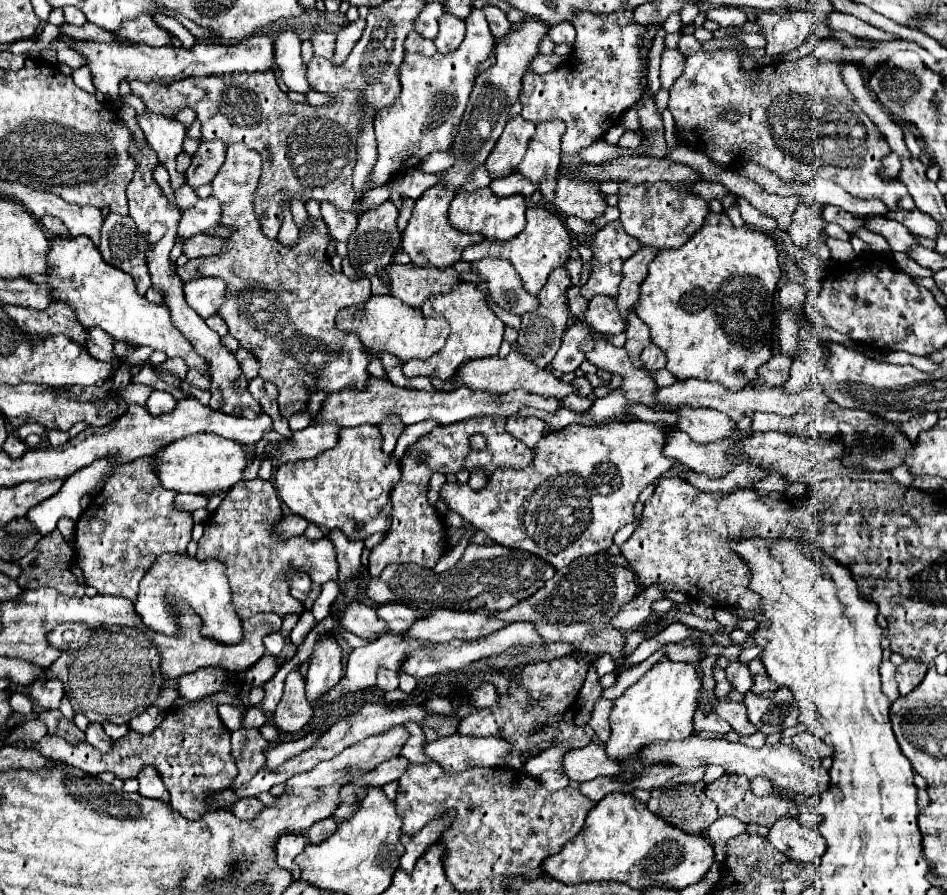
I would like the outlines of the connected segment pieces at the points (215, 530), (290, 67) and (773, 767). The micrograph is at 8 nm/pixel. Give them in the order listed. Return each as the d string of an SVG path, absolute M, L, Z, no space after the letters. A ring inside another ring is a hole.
M260 477L252 481L242 481L230 489L224 497L222 505L206 523L206 531L198 541L198 559L220 559L228 567L242 567L242 563L250 563L250 575L256 569L260 607L252 605L252 615L258 611L274 611L280 617L286 613L300 613L300 603L290 595L290 573L296 571L312 571L314 583L324 584L330 579L338 579L338 563L332 541L322 537L318 541L310 541L304 535L294 535L284 539L276 533L276 523L282 519L282 507L276 495L272 481L264 481Z
M282 31L276 37L276 65L280 67L282 79L290 91L310 93L308 69L300 55L300 37L294 31Z
M690 735L690 737L680 739L680 741L652 743L652 745L644 747L642 759L648 765L652 765L652 763L674 763L674 765L680 765L680 767L698 767L702 763L706 763L706 765L714 763L714 765L724 767L726 773L744 775L748 779L764 775L768 779L772 779L772 783L778 785L778 787L792 789L796 793L806 793L806 795L822 793L824 789L828 789L828 783L830 783L828 771L822 767L822 763L818 759L808 759L798 749L794 749L790 745L782 745L782 743L752 749L752 747L746 747L740 741L730 743L726 739L700 739L698 735Z

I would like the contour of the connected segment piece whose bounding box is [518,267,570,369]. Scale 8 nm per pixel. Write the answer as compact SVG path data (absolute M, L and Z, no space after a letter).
M558 267L556 271L552 271L552 275L548 277L548 283L538 293L538 299L540 299L538 309L522 315L522 327L518 333L518 347L524 355L528 355L528 359L532 359L533 363L542 369L556 355L556 351L560 347L560 339L568 327L568 315L570 315L570 311L566 307L566 289L568 287L570 287L570 275L566 273L564 267Z

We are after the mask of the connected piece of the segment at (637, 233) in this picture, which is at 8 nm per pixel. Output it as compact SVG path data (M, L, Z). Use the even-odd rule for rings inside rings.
M620 183L618 209L620 221L628 235L656 249L680 247L688 239L688 235L694 235L702 227L708 215L708 201L704 201L690 189L692 183L648 183L648 185ZM630 207L634 215L630 215Z

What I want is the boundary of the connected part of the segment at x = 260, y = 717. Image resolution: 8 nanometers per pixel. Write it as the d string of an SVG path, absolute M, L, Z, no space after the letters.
M250 707L250 709L248 709L248 713L246 713L246 717L244 717L242 727L252 727L252 729L258 729L258 727L262 727L262 725L264 725L264 721L266 721L264 711L262 711L260 707Z

